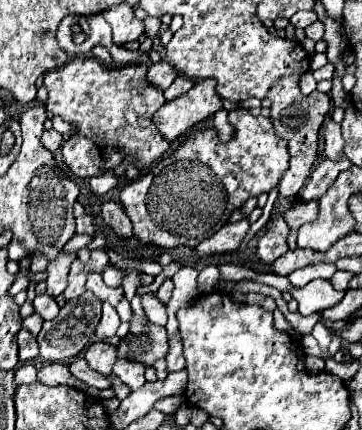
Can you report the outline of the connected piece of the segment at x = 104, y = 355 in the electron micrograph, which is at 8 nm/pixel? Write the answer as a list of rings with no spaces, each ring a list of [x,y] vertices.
[[[96,341],[86,349],[86,361],[90,365],[90,369],[108,375],[112,373],[112,365],[116,361],[116,347],[106,343],[106,341]]]

